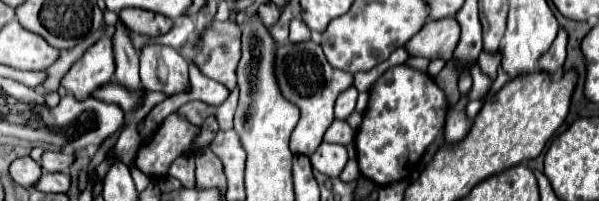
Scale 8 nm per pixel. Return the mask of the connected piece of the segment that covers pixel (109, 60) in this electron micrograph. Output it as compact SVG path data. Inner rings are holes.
M103 37L65 73L61 85L79 99L87 99L99 85L113 77L113 47L111 39Z

